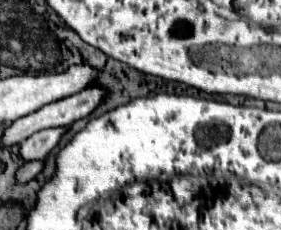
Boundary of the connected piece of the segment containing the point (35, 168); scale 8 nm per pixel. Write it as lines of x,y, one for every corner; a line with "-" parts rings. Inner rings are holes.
36,160
36,162
24,162
24,166
16,172
16,180
20,182
20,184
24,184
24,182
30,182
32,178
36,178
40,172
42,172
42,168
44,168
44,160

